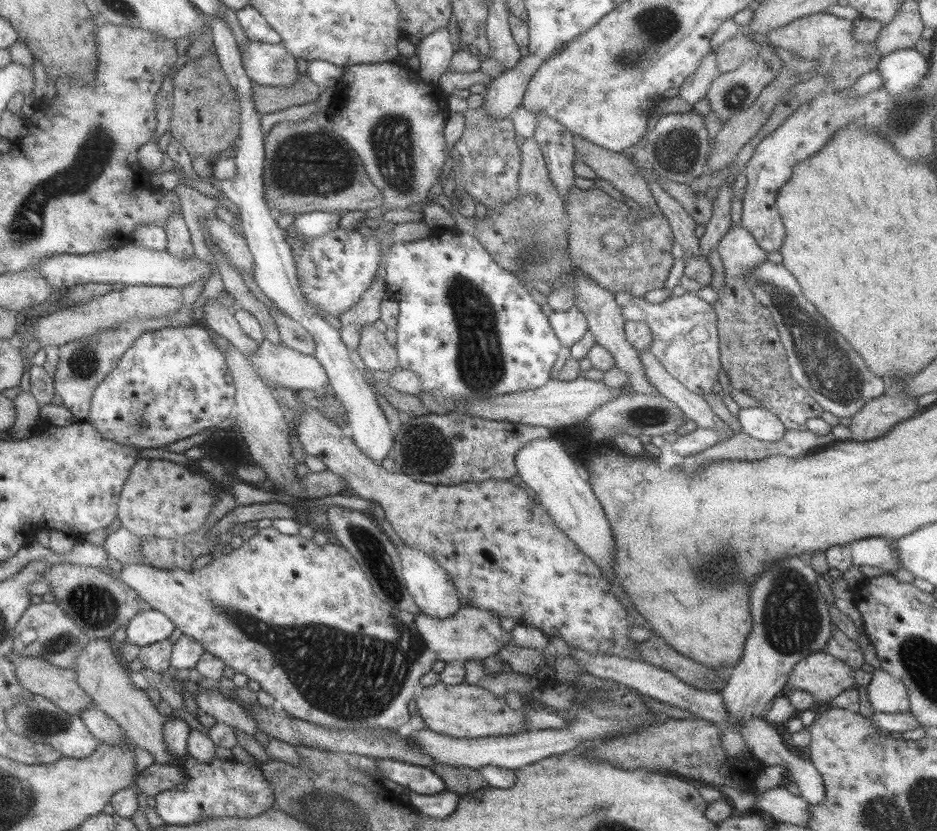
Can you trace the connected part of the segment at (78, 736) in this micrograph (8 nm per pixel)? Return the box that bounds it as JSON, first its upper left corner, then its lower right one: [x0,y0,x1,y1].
[5,696,99,759]

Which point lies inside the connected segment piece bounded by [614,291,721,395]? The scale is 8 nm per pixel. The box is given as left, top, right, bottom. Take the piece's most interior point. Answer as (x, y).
(684, 339)

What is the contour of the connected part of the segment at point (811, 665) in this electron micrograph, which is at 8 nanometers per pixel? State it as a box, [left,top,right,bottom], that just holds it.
[786,650,855,703]

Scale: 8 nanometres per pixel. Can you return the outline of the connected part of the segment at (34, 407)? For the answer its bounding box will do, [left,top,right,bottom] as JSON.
[8,391,40,440]

